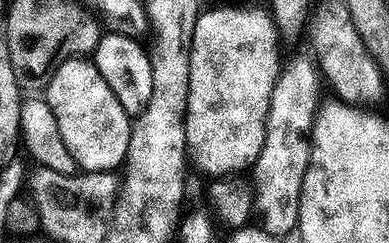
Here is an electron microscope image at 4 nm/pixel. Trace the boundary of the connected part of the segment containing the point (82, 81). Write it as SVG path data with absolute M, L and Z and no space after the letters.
M87 58L62 60L46 81L45 99L53 118L57 118L57 130L63 139L65 150L75 159L76 165L85 172L115 172L127 153L128 136L131 133L132 117L117 102L113 90L101 78L97 66Z

